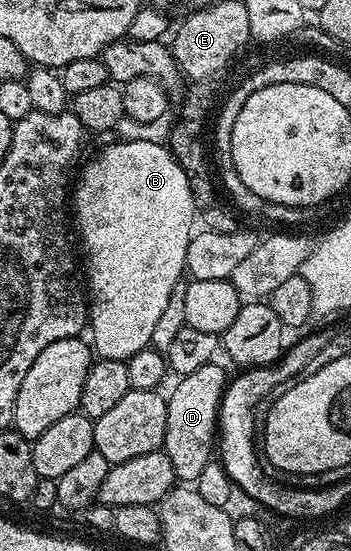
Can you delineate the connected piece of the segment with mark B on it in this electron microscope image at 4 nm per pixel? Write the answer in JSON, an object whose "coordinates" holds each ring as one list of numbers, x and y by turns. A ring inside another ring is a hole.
{"coordinates":[[119,139,117,143,100,149,90,161,87,159,81,165,80,175,72,188,72,220,76,225,77,239,78,236,82,239,82,248,86,251,84,280,88,285,88,332,89,335,94,335,94,340,92,339,93,351,104,360,127,361,132,354,151,347,152,330,156,327,156,322,160,319,164,306,168,306,168,302,172,298,172,290,183,279,182,276,186,272,188,242,196,231,196,225,194,225,194,220,196,224,196,205,192,198,192,190,188,186,186,172,178,165,176,158,171,154,169,147,165,143,157,144,156,142,123,139]]}

